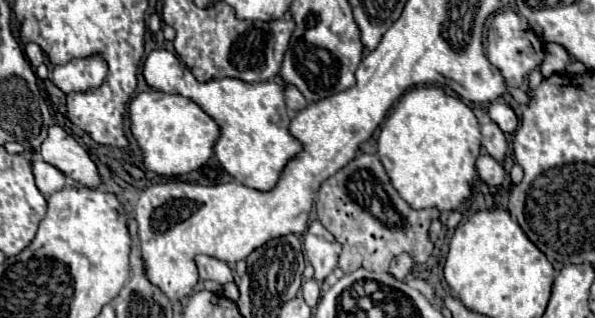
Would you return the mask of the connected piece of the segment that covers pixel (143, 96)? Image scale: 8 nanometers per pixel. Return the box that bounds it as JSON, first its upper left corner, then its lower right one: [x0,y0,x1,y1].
[129,89,221,177]

